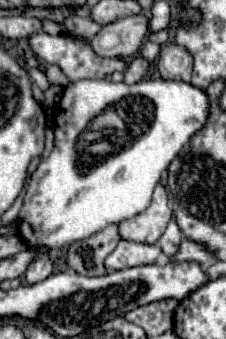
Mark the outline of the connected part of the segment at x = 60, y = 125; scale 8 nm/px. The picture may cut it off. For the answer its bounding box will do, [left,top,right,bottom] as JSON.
[19,80,209,248]

